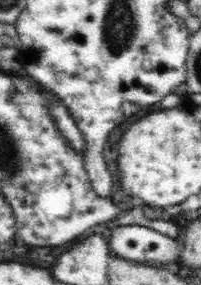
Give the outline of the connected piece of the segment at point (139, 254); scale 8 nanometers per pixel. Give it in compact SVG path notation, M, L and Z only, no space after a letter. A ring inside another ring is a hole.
M126 226L118 228L118 238L108 234L112 253L134 262L150 262L150 264L170 264L178 260L182 252L182 244L175 238L161 234L146 226Z

